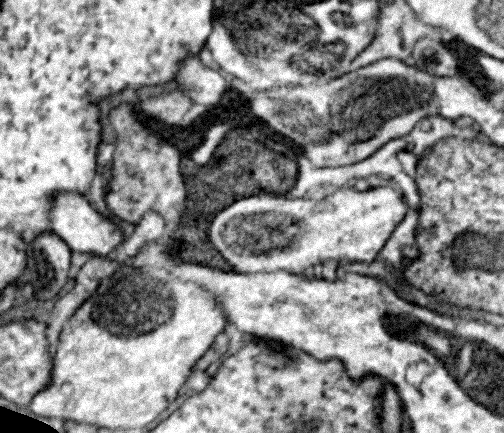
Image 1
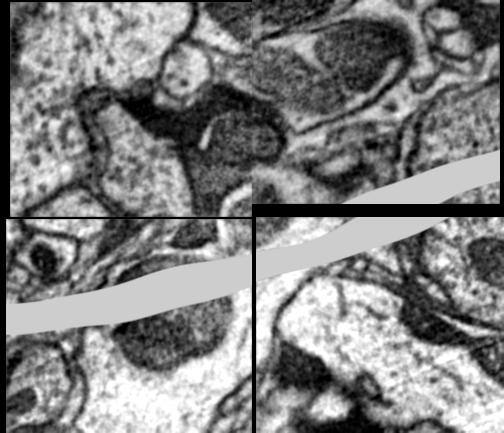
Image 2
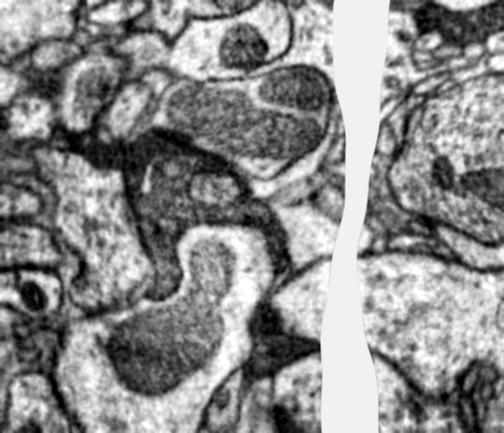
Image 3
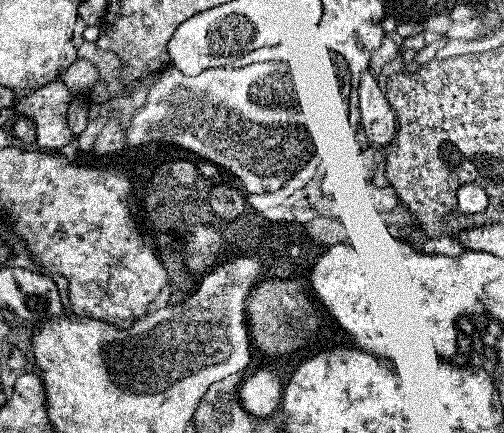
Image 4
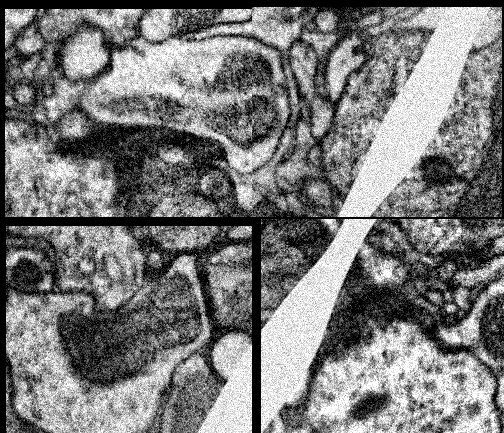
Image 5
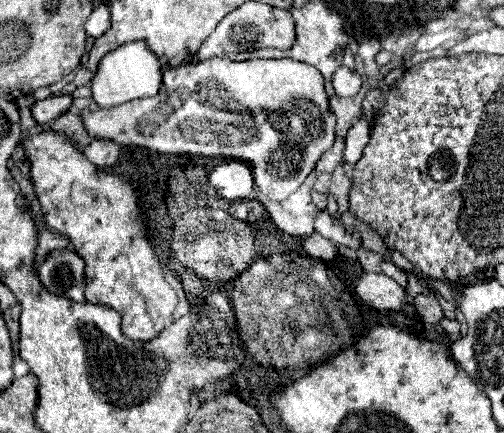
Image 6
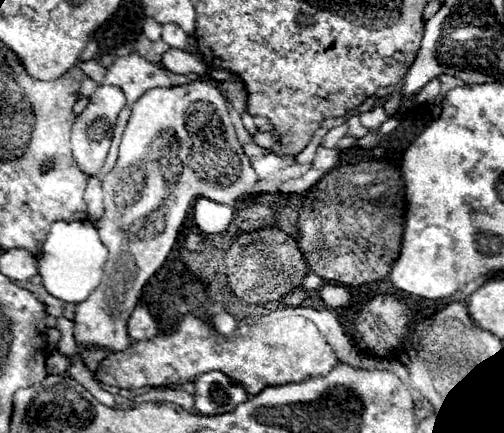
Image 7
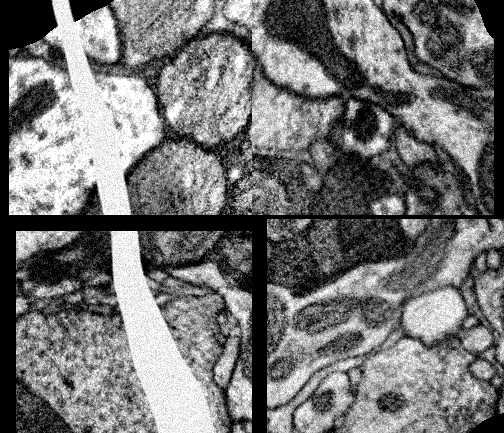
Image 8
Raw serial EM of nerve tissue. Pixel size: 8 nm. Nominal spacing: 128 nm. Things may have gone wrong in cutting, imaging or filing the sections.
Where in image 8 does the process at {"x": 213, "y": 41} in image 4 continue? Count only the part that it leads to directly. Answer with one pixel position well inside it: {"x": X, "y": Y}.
{"x": 315, "y": 416}

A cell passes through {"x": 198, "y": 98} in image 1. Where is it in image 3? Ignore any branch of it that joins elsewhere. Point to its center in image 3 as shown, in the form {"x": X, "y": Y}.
{"x": 131, "y": 102}

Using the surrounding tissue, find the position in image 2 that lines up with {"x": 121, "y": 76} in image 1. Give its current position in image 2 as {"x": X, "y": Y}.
{"x": 120, "y": 80}

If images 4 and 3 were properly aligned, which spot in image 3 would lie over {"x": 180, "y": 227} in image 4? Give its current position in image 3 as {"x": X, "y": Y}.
{"x": 160, "y": 222}

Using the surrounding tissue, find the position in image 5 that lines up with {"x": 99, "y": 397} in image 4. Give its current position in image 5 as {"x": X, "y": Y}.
{"x": 75, "y": 379}

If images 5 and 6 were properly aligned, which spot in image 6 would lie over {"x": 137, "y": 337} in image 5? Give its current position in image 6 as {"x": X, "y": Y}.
{"x": 168, "y": 358}

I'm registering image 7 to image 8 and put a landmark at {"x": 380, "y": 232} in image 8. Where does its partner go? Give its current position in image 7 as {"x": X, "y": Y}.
{"x": 169, "y": 299}

